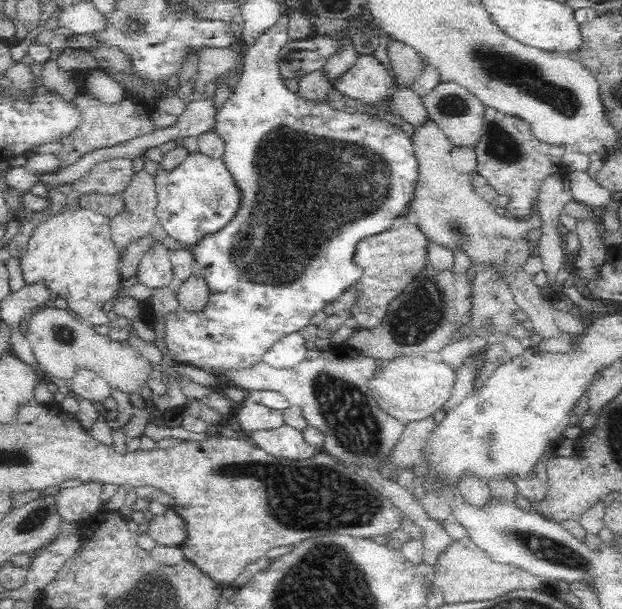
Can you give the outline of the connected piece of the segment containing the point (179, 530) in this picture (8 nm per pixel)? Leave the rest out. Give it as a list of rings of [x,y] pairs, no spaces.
[[[171,506],[163,514],[153,515],[147,526],[147,536],[161,546],[179,547],[188,535],[185,519]]]

